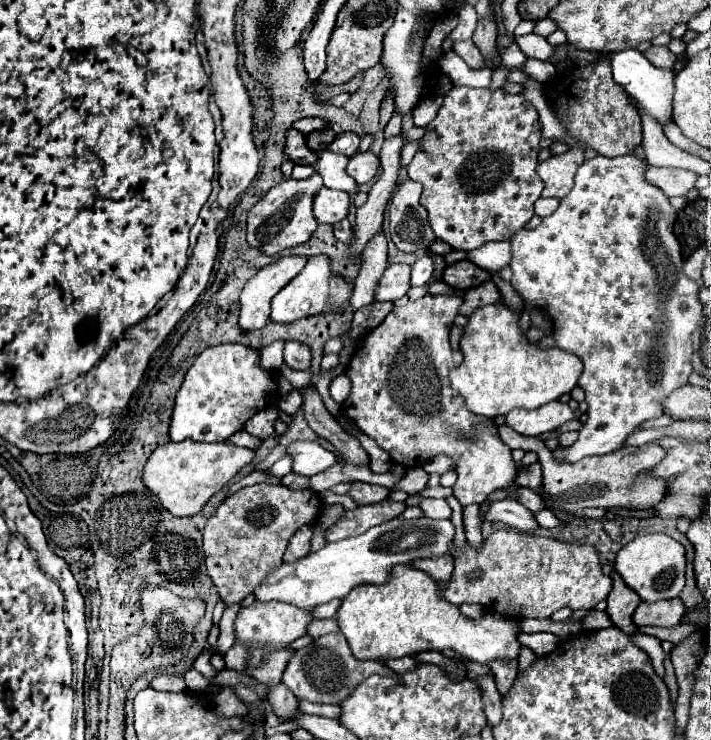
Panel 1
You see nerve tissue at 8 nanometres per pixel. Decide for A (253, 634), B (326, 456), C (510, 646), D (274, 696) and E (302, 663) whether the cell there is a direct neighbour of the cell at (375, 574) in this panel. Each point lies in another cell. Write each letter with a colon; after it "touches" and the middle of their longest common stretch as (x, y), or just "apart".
A: touches (284, 602)
B: apart
C: touches (380, 583)
D: apart
E: apart

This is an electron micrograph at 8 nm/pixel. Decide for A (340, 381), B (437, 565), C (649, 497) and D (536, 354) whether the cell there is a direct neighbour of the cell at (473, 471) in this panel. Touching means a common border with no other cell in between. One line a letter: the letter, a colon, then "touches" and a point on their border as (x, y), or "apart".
A: touches (351, 385)
B: apart
C: touches (501, 440)
D: touches (464, 399)

